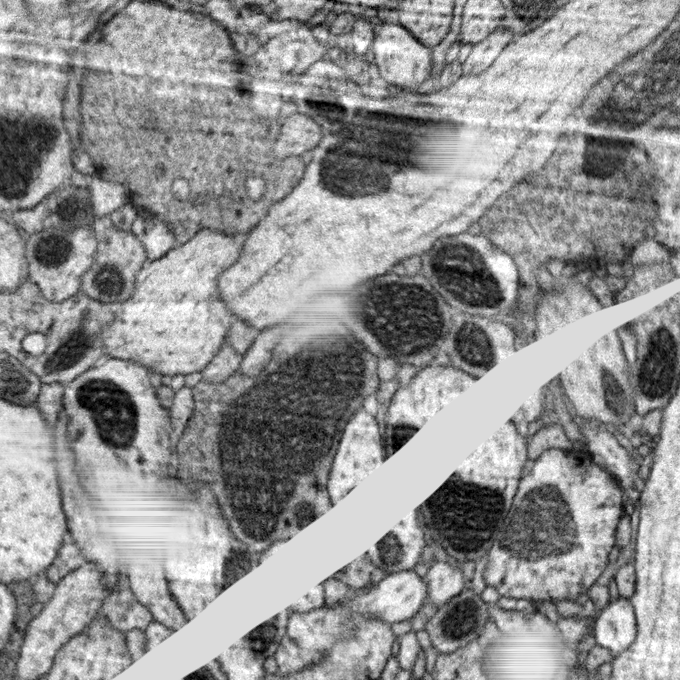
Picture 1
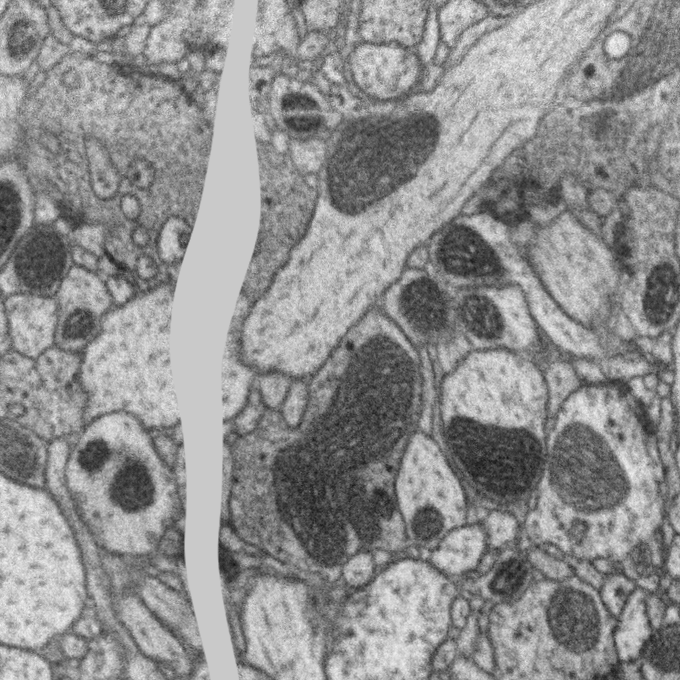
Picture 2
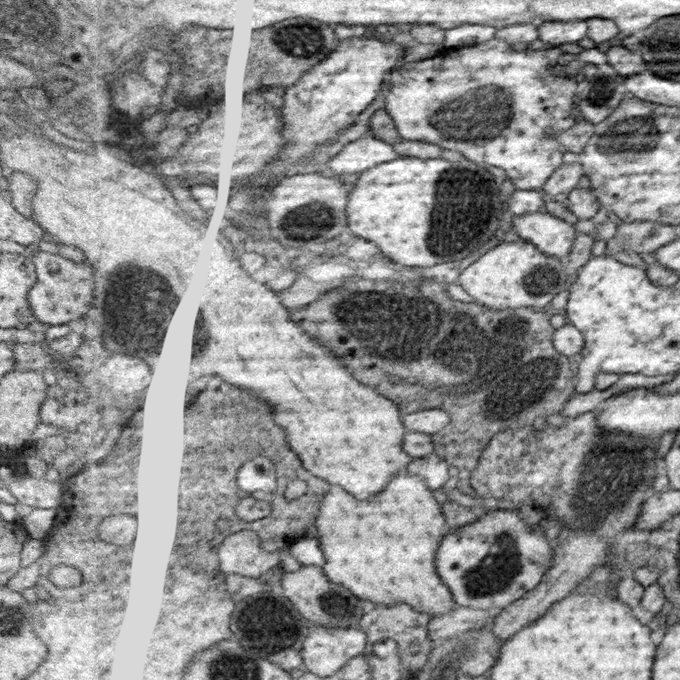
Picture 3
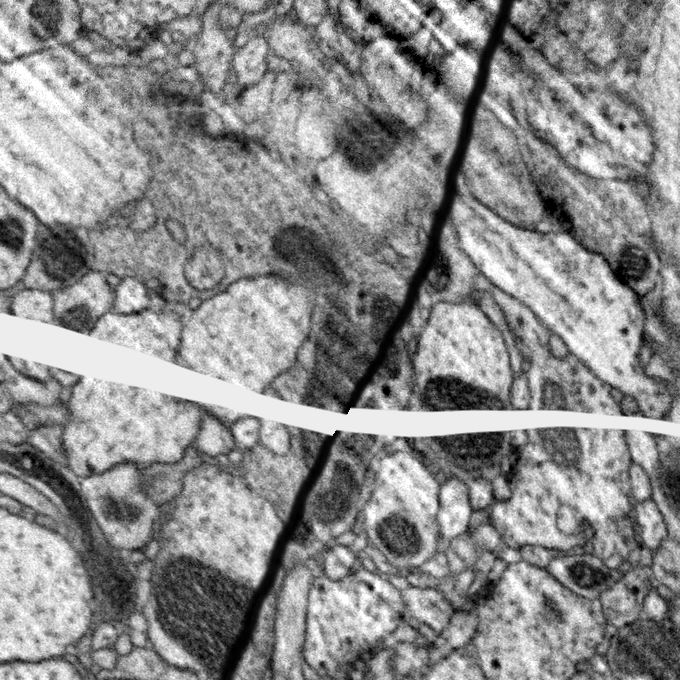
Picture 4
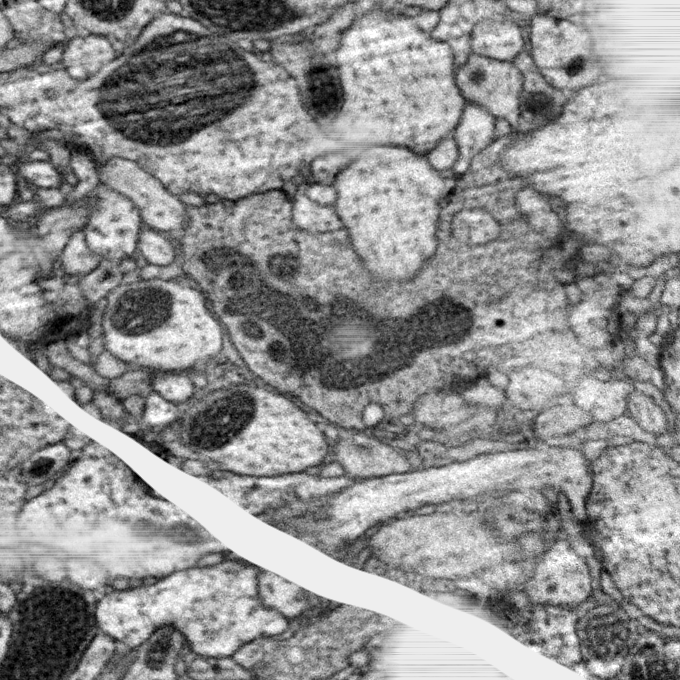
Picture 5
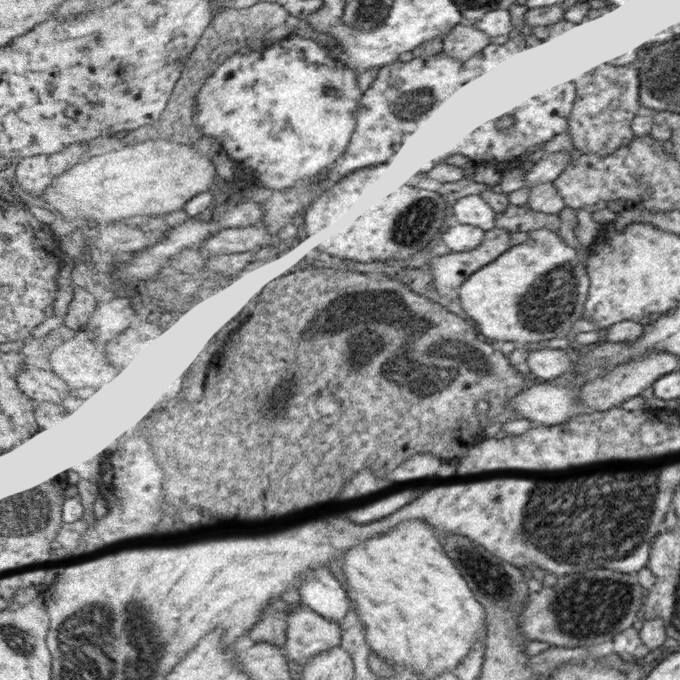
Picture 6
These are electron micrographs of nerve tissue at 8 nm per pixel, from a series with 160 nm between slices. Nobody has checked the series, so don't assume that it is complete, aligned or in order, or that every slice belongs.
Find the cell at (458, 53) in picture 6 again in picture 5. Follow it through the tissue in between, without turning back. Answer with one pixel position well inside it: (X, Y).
(87, 573)

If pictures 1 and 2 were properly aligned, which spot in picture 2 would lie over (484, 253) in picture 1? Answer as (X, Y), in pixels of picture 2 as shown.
(478, 234)

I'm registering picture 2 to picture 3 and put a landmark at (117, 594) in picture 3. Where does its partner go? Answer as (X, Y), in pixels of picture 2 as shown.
(57, 137)

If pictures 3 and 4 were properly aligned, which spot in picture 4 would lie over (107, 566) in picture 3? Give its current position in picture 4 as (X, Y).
(107, 127)

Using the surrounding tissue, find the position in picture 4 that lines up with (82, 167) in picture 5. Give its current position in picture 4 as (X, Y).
(300, 660)

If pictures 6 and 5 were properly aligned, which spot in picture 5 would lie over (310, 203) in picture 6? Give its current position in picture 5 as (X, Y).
(320, 466)

